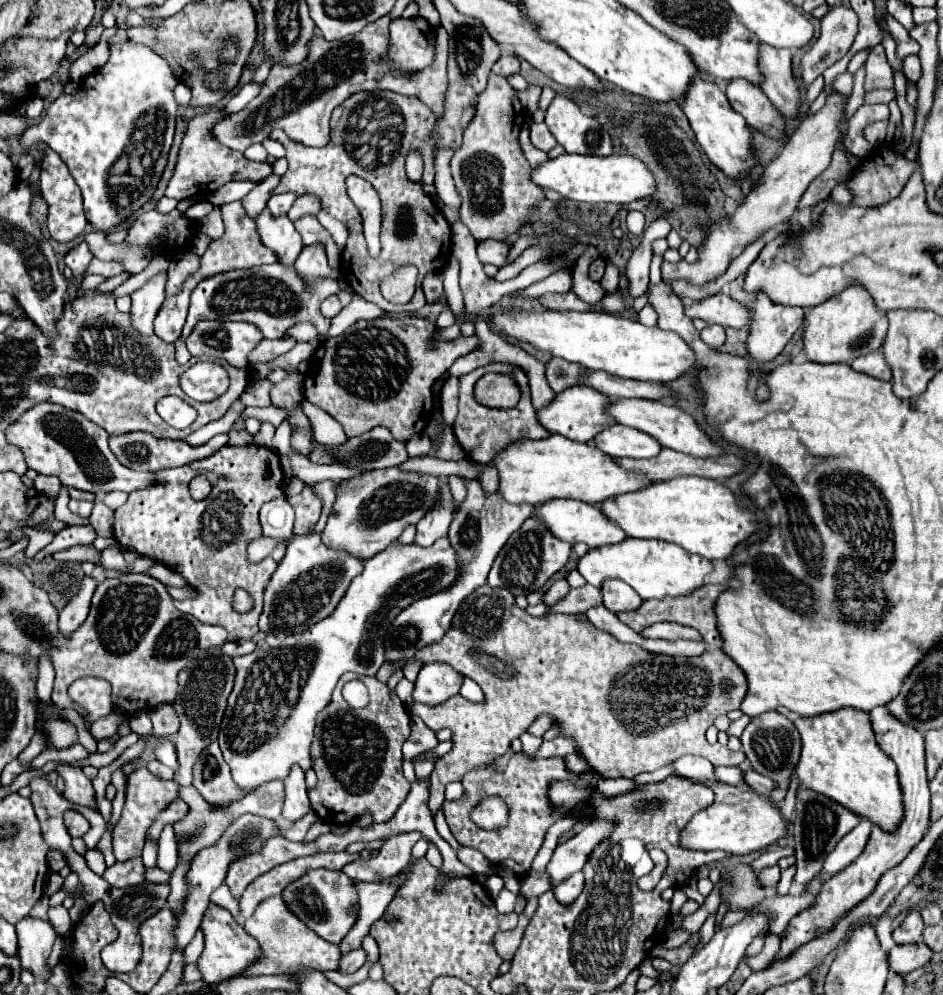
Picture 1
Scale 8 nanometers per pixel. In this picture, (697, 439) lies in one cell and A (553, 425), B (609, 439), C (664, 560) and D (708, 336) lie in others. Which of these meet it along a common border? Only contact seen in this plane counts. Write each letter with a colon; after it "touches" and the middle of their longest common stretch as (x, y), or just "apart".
A: touches (606, 413)
B: touches (642, 432)
C: apart
D: apart

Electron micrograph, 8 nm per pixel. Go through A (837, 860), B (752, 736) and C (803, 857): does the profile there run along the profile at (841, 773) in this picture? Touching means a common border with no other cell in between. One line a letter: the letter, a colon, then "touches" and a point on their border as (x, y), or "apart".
A: touches (869, 820)
B: touches (800, 747)
C: touches (834, 800)

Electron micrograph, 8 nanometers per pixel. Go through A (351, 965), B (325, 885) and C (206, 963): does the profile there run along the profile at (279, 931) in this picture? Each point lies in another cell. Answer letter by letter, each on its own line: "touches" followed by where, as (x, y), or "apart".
A: touches (337, 961)
B: touches (305, 923)
C: touches (256, 942)

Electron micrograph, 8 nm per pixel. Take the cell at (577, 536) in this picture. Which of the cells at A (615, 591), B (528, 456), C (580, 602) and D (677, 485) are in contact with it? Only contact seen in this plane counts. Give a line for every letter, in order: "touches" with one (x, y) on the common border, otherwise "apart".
A: apart
B: touches (567, 498)
C: apart
D: touches (612, 522)

